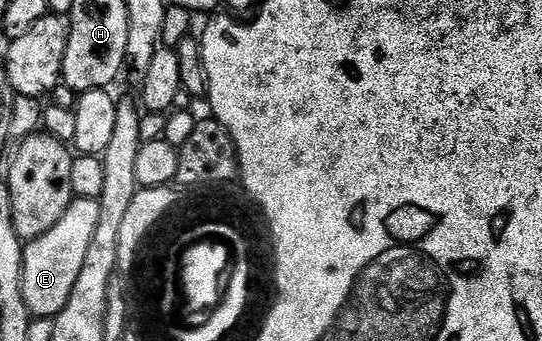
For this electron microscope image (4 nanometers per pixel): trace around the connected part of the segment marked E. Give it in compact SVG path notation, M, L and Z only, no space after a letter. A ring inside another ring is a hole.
M74 197L73 203L63 212L59 224L51 232L26 241L21 256L21 292L25 306L33 318L57 317L57 313L67 304L75 280L79 280L79 271L83 268L83 259L87 256L87 247L91 236L95 236L95 227L99 224L100 201L96 198Z

